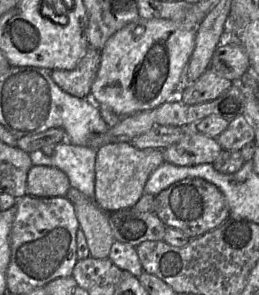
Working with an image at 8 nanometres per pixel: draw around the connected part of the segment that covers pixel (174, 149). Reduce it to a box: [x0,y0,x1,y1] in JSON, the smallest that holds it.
[163,126,223,166]

